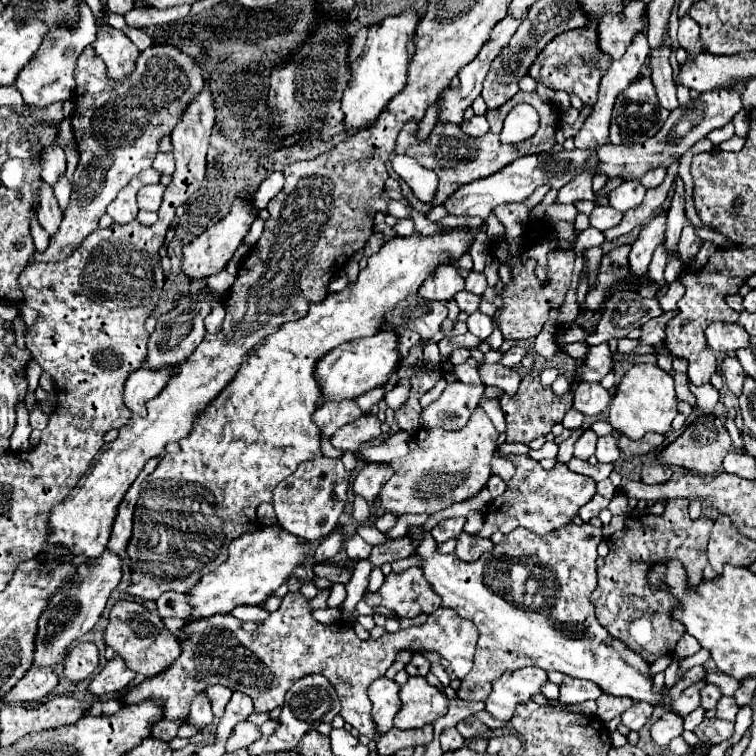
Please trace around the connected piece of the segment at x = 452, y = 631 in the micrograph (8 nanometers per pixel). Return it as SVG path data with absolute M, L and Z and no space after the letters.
M286 593L282 605L262 623L240 621L232 613L212 615L210 619L196 619L188 623L178 635L182 655L166 671L144 679L138 685L130 685L122 697L122 705L132 705L146 699L164 701L162 717L186 723L192 699L206 691L206 687L222 683L232 691L250 695L256 711L272 711L284 703L284 695L294 685L294 681L310 673L320 673L334 685L336 695L342 701L342 719L358 729L360 735L376 741L380 735L376 733L370 715L372 703L366 691L374 679L382 677L390 669L396 655L400 651L436 651L448 661L456 677L462 679L472 667L476 641L478 629L474 623L462 619L448 607L434 611L424 625L396 633L384 633L380 639L362 641L350 623L338 621L322 625L312 617L306 597L300 593Z

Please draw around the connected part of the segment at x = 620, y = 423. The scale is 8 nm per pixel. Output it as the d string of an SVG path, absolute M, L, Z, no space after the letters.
M640 363L632 365L624 377L620 379L620 385L610 401L610 419L608 423L618 431L628 435L630 439L640 439L644 433L668 433L670 425L678 413L678 399L674 391L674 379L670 373L662 371L658 365L652 363Z

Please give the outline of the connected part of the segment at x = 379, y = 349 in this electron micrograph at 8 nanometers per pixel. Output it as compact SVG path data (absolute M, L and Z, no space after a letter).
M380 331L372 337L354 339L332 349L326 357L318 361L316 367L316 379L322 387L320 403L324 403L326 399L336 399L336 401L354 399L374 387L382 387L396 371L402 359L398 345L400 345L400 337L396 331Z

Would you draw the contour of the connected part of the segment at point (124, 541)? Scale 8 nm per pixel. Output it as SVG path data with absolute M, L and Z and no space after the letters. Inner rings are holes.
M155 457L146 463L134 481L134 485L128 489L128 493L124 495L124 499L118 507L118 517L114 521L114 527L112 527L112 533L110 533L110 539L108 539L108 549L118 553L122 559L128 557L128 543L130 543L130 535L132 535L132 517L134 517L136 499L138 499L142 490L141 483L156 469L160 460L160 457Z

